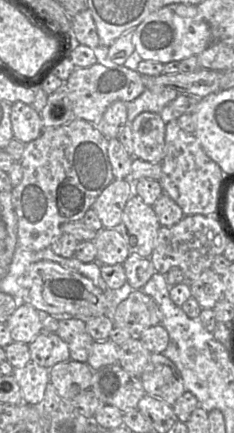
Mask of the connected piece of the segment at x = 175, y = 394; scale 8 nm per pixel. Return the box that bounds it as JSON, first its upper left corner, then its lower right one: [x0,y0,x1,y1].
[140,353,186,406]

